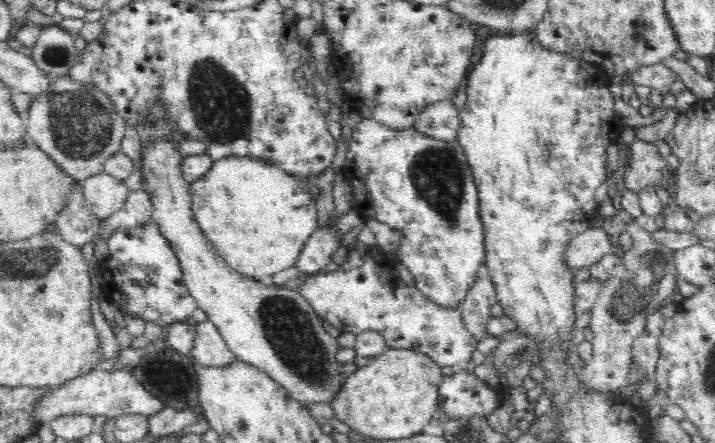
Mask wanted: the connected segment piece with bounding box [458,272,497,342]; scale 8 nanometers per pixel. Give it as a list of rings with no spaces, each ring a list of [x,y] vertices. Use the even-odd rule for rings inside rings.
[[[479,272],[470,291],[458,306],[463,323],[479,342],[488,336],[485,326],[492,318],[490,309],[496,303],[494,284],[490,278],[483,278]]]

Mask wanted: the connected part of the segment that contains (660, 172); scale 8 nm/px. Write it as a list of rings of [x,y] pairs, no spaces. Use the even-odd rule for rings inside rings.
[[[640,142],[630,148],[630,169],[626,172],[625,184],[639,192],[648,185],[661,189],[662,178],[667,176],[668,165],[654,143]]]

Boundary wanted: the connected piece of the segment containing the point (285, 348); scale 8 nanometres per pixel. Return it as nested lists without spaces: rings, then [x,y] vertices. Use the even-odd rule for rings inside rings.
[[[154,97],[153,101],[147,104],[147,115],[139,129],[142,136],[140,172],[142,172],[142,188],[150,195],[152,202],[152,221],[158,225],[162,237],[174,251],[190,294],[196,299],[198,308],[204,310],[208,319],[218,327],[228,349],[236,354],[238,360],[263,370],[304,406],[321,401],[330,403],[345,379],[344,373],[340,372],[342,363],[336,359],[341,347],[337,344],[337,340],[325,331],[322,319],[299,290],[277,287],[268,280],[257,281],[253,277],[244,276],[230,269],[216,252],[214,244],[202,231],[195,218],[193,196],[190,191],[191,182],[184,177],[184,169],[182,169],[185,156],[180,151],[179,143],[172,142],[172,132],[175,129],[177,129],[176,124],[170,123],[170,113],[164,107],[162,99]]]

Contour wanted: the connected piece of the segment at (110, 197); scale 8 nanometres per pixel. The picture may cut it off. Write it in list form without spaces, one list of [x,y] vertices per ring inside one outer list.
[[[104,171],[81,183],[86,207],[100,222],[110,219],[121,210],[128,198],[129,190],[124,181],[116,180]]]

